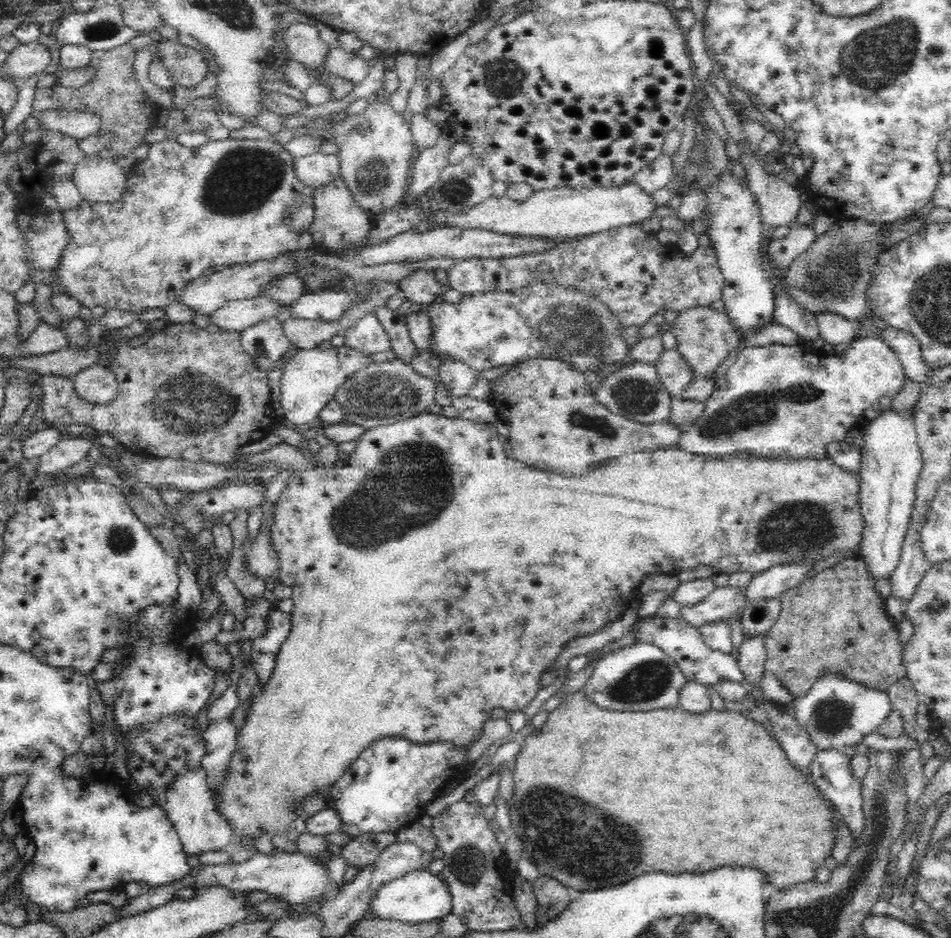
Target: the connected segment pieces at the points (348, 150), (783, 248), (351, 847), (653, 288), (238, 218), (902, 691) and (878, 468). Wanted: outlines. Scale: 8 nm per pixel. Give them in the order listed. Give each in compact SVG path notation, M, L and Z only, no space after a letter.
M376 100L362 114L344 115L331 125L334 142L338 146L337 155L340 157L340 177L346 183L356 206L368 215L374 217L386 210L396 209L404 205L407 191L410 186L409 176L413 168L413 134L410 125L405 122L405 117L398 114L390 102Z
M796 223L784 238L767 240L767 235L764 233L762 242L770 253L770 259L780 267L780 271L783 271L793 258L808 250L816 237L814 227L812 228L810 224L806 226Z
M395 831L359 834L343 848L342 855L349 866L360 871L374 863L390 844L398 842Z
M640 225L636 226L625 226L620 228L613 228L612 231L601 232L594 235L580 236L580 237L568 237L568 240L560 246L556 246L554 250L550 252L542 252L542 254L520 254L516 258L472 258L459 260L450 267L448 270L448 285L452 290L458 290L462 292L462 295L474 295L476 293L482 292L494 292L496 289L512 290L515 288L522 288L526 285L533 285L536 283L548 283L548 284L563 284L570 285L574 288L582 289L586 292L592 293L595 296L600 296L605 304L609 305L609 308L613 310L617 317L622 320L622 323L626 328L628 327L642 327L644 324L648 323L651 318L653 318L660 309L669 310L671 313L682 312L685 309L695 308L695 307L710 307L714 301L718 301L723 298L723 290L725 287L724 277L722 271L720 270L720 265L718 265L718 255L716 249L712 246L708 247L698 247L693 254L686 256L684 254L674 254L672 250L668 250L666 245L663 245L658 241L656 234L644 232Z
M165 139L150 144L146 158L136 164L134 172L130 172L126 180L126 192L118 202L83 201L77 208L68 208L64 213L66 225L70 229L72 242L66 248L60 266L53 272L58 275L59 285L64 292L80 302L82 307L105 307L107 310L120 309L143 313L150 308L165 308L181 300L186 286L202 276L206 268L214 266L232 266L242 263L256 262L262 259L273 259L284 251L293 250L298 238L309 232L316 218L314 203L314 185L306 184L296 172L295 156L284 145L265 139L226 139L212 140L201 147L186 147L177 139Z
M907 676L902 677L891 686L889 693L893 697L892 709L902 711L904 733L916 738L920 743L932 742L934 731L924 731L916 723L916 708L921 702L915 699L915 689L911 680Z
M895 408L881 409L880 415L866 425L859 442L862 447L859 505L864 528L857 557L868 563L877 581L889 580L900 560L910 526L916 484L923 469L922 451L917 442L915 422L910 416L900 416Z

